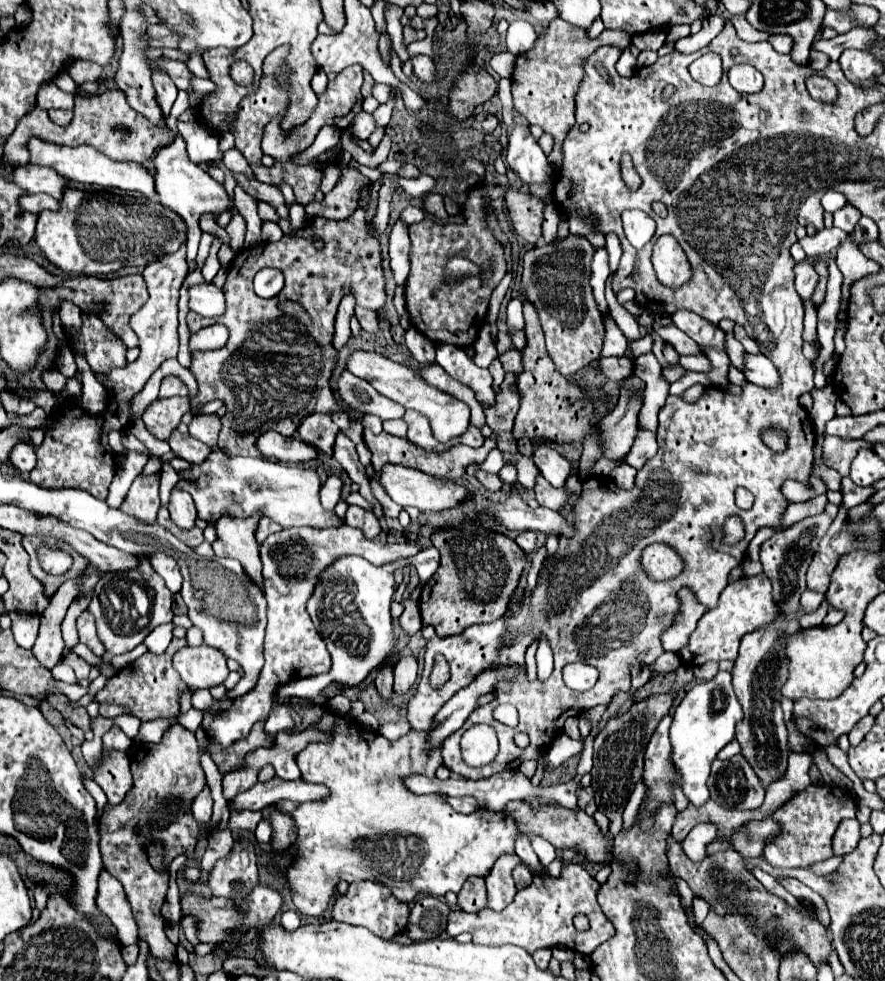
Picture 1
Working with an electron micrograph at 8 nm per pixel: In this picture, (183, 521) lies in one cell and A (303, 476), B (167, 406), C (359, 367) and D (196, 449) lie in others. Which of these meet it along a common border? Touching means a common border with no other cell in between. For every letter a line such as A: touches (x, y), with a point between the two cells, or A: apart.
A: touches (190, 497)
B: apart
C: apart
D: apart

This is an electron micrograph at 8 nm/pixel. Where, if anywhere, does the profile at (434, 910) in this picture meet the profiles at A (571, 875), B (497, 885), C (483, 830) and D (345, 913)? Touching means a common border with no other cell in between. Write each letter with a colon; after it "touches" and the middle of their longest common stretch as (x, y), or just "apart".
A: touches (446, 922)
B: apart
C: touches (434, 896)
D: touches (408, 919)

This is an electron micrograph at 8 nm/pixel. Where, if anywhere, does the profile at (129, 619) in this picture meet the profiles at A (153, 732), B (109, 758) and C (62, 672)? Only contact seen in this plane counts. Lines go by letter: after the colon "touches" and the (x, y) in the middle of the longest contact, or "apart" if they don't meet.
A: apart
B: apart
C: apart

